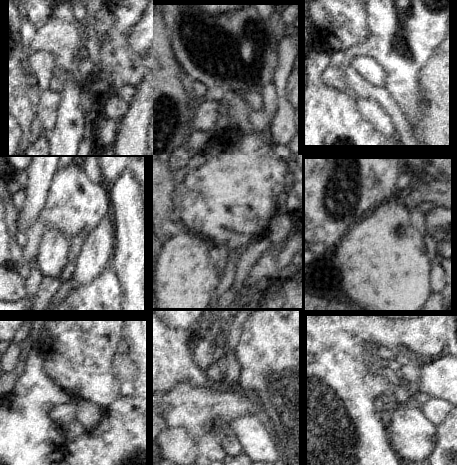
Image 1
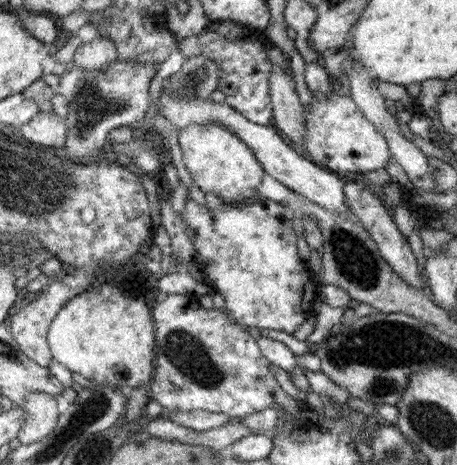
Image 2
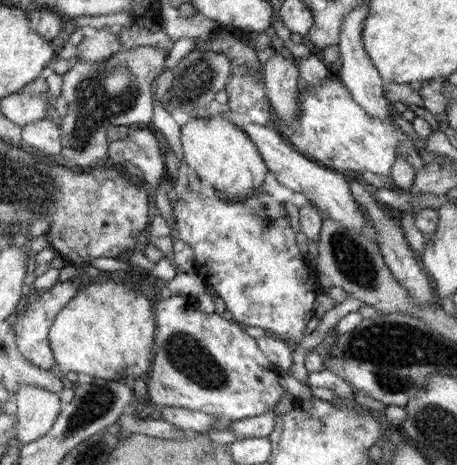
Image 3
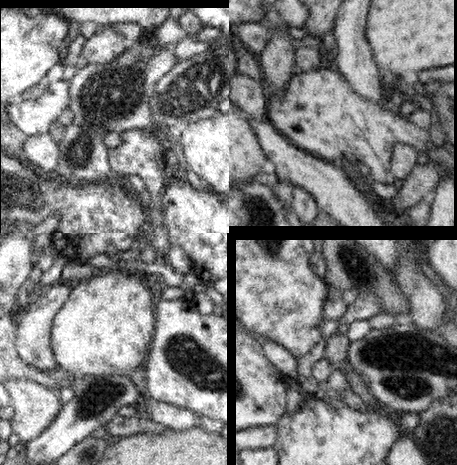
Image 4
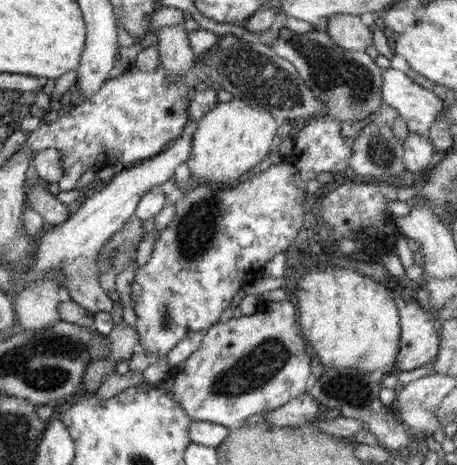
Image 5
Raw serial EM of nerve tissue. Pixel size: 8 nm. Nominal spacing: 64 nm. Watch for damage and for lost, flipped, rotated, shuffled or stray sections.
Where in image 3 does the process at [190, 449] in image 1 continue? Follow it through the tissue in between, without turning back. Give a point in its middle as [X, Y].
[105, 44]

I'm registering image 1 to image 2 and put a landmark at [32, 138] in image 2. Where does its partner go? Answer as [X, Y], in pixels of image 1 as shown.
[275, 444]

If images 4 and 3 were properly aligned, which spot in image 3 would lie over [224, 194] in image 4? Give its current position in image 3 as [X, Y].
[223, 186]

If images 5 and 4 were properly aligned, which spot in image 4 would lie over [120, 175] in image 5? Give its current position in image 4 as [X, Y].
[333, 168]

